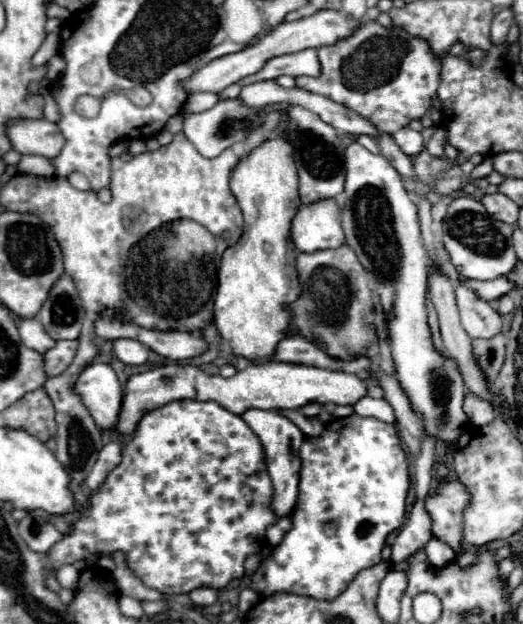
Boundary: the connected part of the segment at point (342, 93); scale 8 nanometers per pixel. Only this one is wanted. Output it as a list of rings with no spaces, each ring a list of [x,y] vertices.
[[[363,21],[351,37],[337,41],[335,45],[319,47],[319,61],[321,61],[321,77],[297,77],[297,87],[307,89],[311,93],[319,93],[335,103],[341,103],[353,109],[357,115],[373,123],[379,131],[393,135],[395,131],[409,125],[413,119],[421,119],[429,109],[431,101],[437,95],[439,87],[439,73],[441,73],[441,59],[433,55],[429,43],[421,37],[407,33],[401,27],[387,29],[377,21]]]

